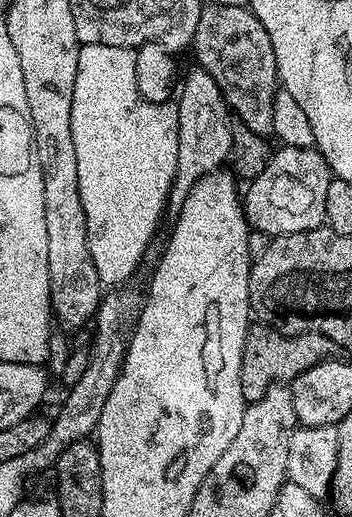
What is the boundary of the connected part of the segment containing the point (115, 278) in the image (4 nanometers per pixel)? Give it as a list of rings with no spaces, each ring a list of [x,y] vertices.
[[[104,44],[82,45],[87,52],[81,49],[79,53],[83,55],[83,60],[77,58],[77,78],[73,86],[73,98],[71,99],[71,129],[73,130],[73,146],[77,150],[77,180],[78,189],[81,190],[81,206],[85,210],[85,230],[89,238],[89,258],[93,258],[93,266],[97,268],[100,283],[105,286],[121,286],[128,283],[128,280],[135,272],[139,263],[143,260],[143,255],[147,252],[147,247],[151,244],[151,239],[155,236],[155,231],[159,228],[159,219],[167,208],[167,195],[171,193],[171,183],[177,170],[177,107],[174,103],[150,104],[148,100],[143,100],[137,90],[137,74],[135,73],[135,54],[130,48],[121,46],[105,46]]]

